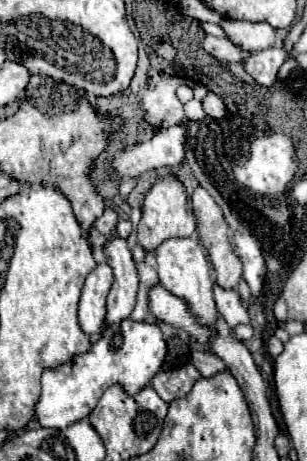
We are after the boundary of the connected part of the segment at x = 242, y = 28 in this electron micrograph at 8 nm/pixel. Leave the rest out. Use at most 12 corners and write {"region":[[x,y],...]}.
{"region":[[225,20],[237,46],[259,52],[275,42],[267,22]]}

